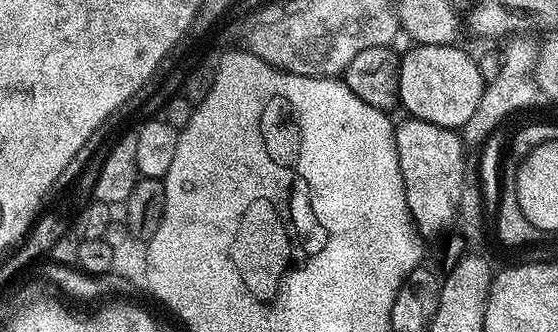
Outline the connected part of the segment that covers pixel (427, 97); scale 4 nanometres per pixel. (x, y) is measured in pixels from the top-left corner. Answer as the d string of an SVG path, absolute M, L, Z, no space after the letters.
M455 44L450 46L416 45L411 48L415 50L402 55L399 63L399 101L402 109L408 110L406 113L410 117L420 118L438 126L462 128L469 120L469 116L473 116L477 104L481 104L485 83L479 71L478 61L474 57L470 58L465 51L458 50L457 47L458 45Z

